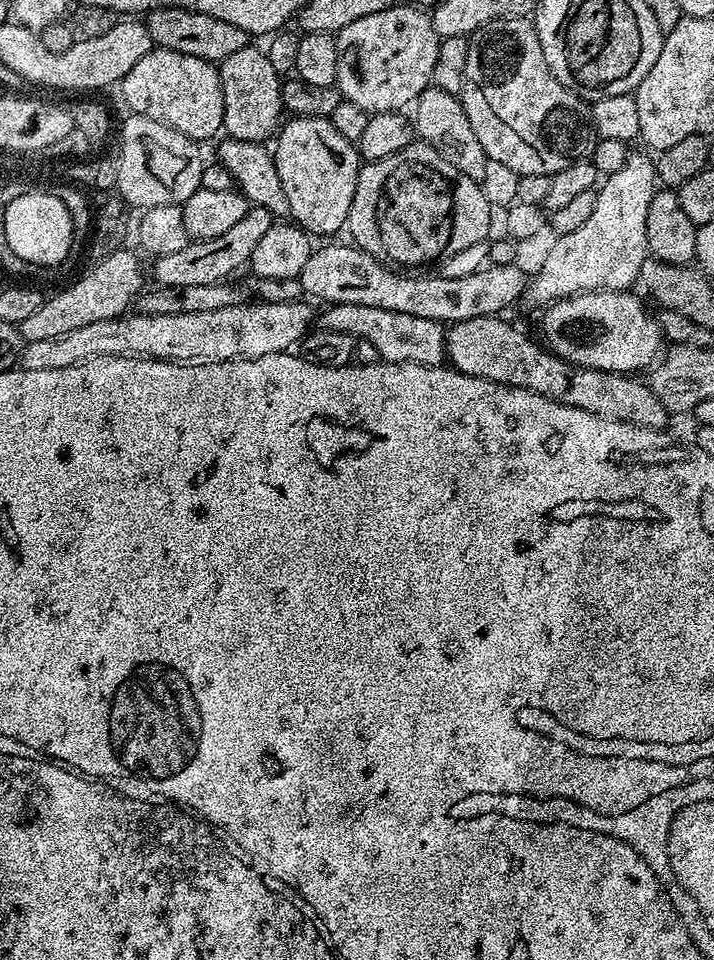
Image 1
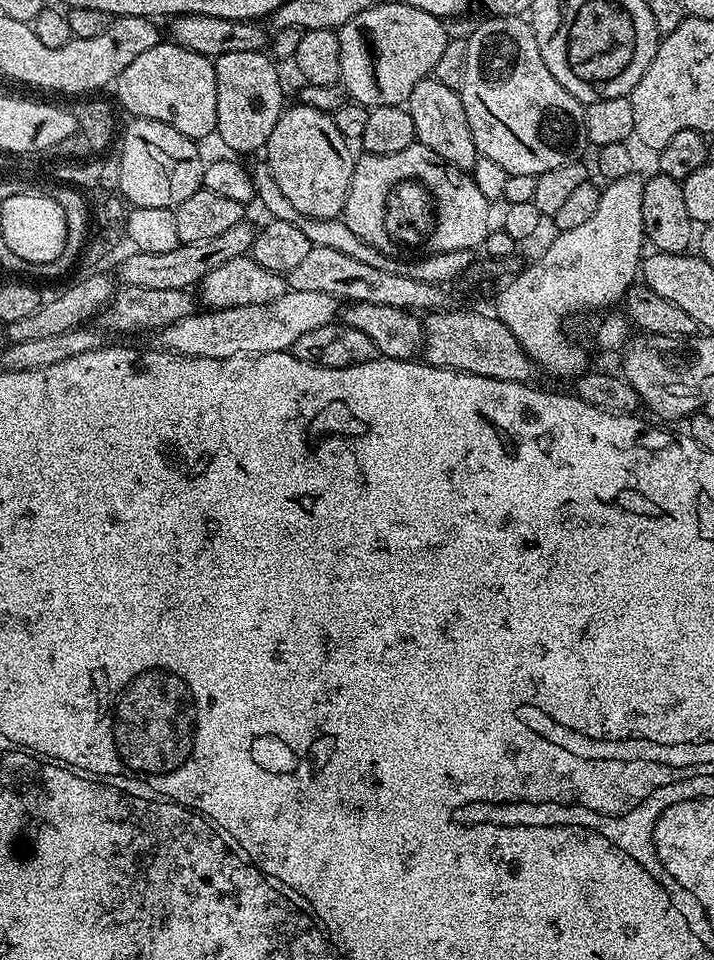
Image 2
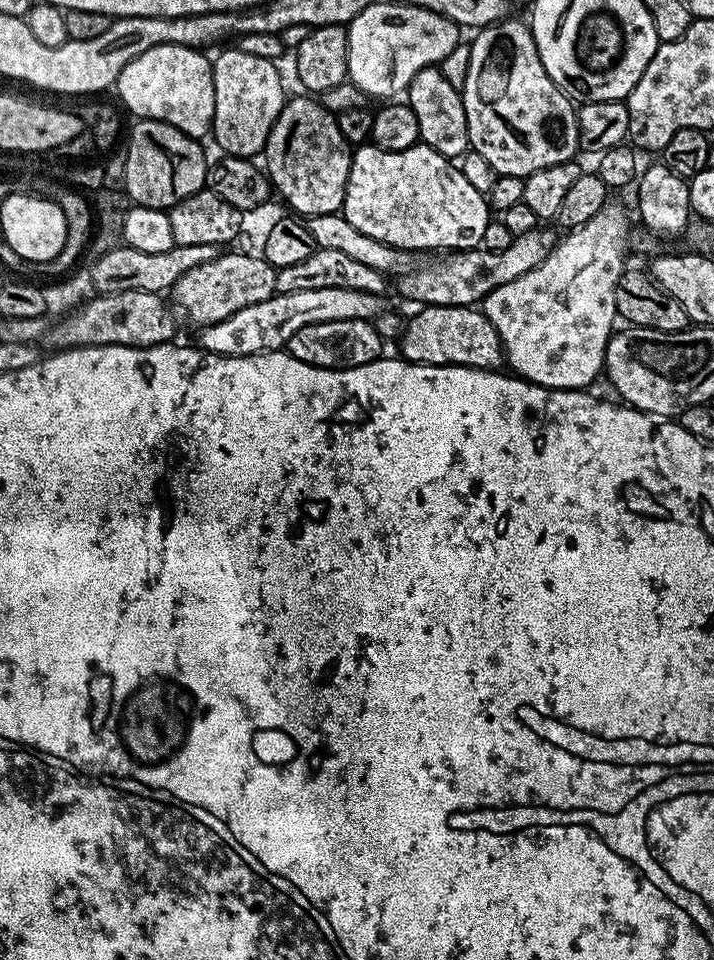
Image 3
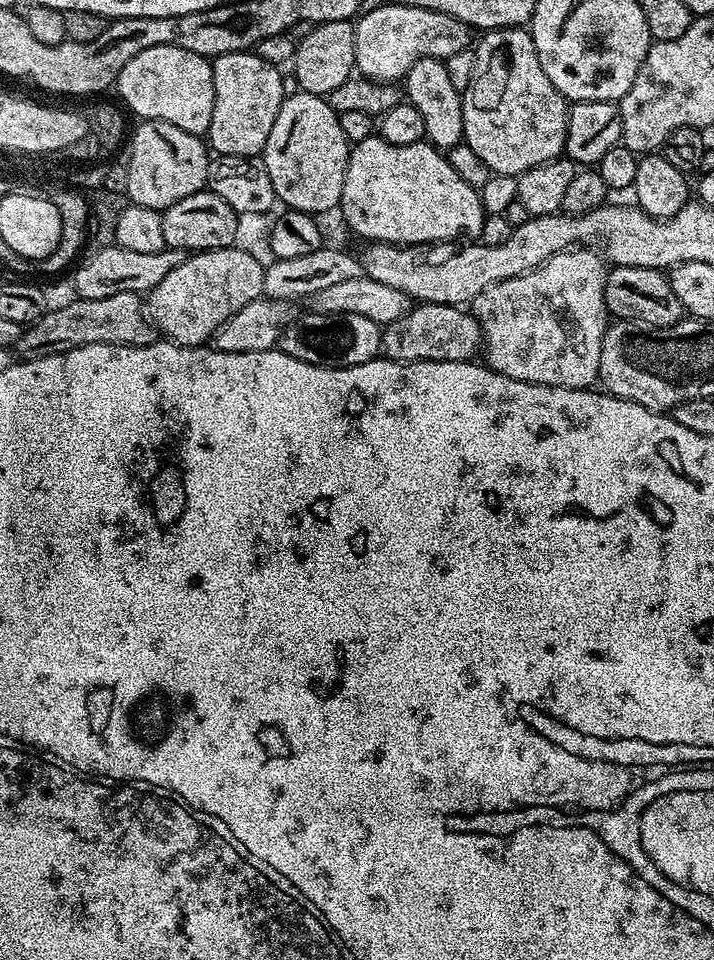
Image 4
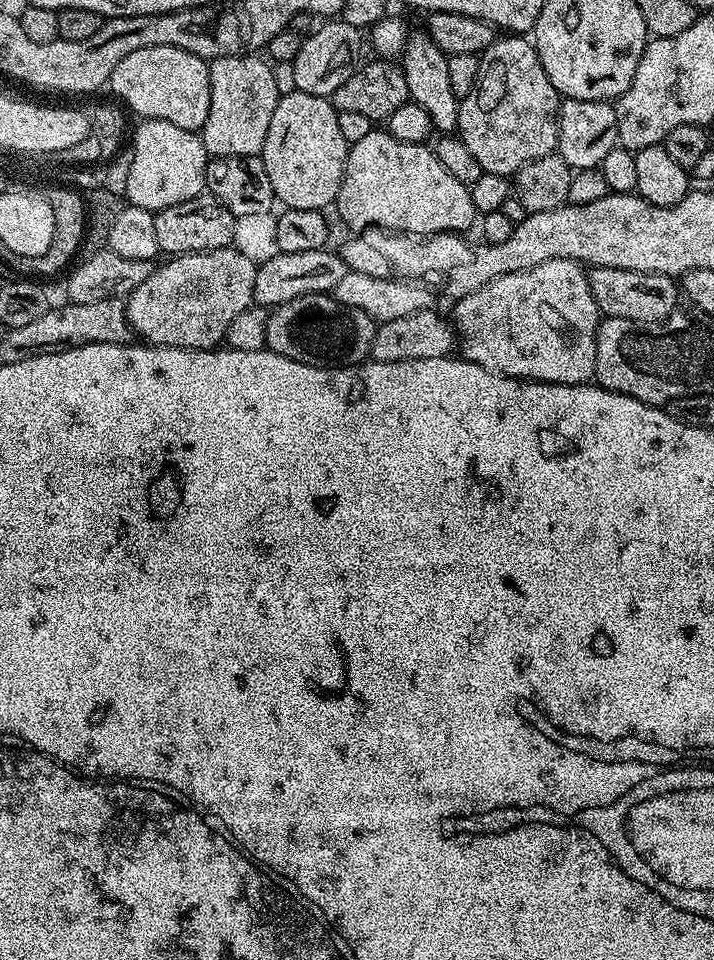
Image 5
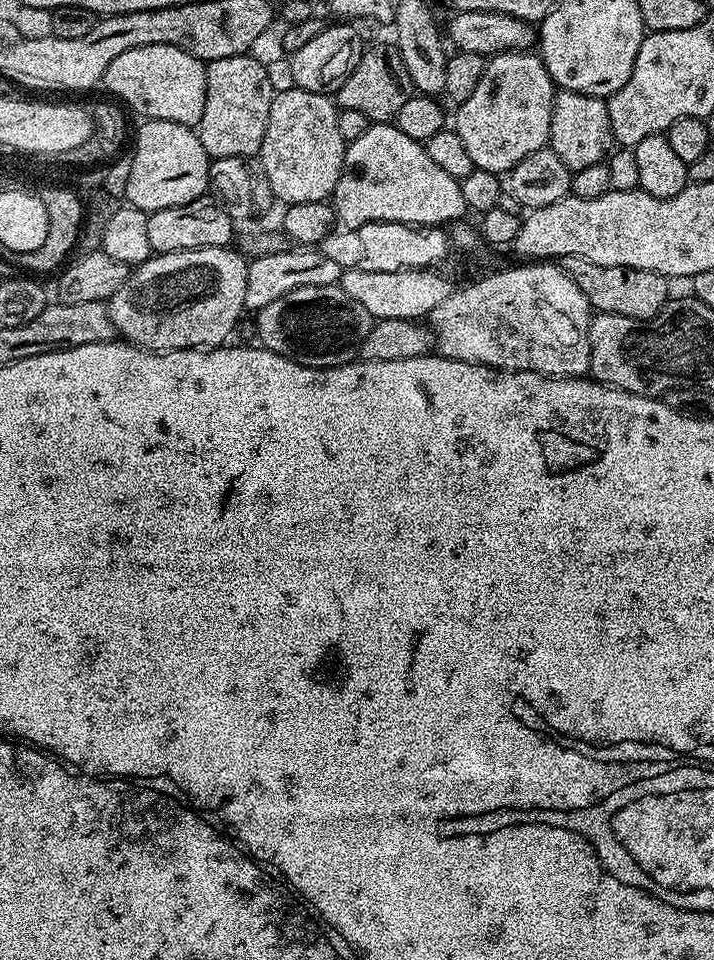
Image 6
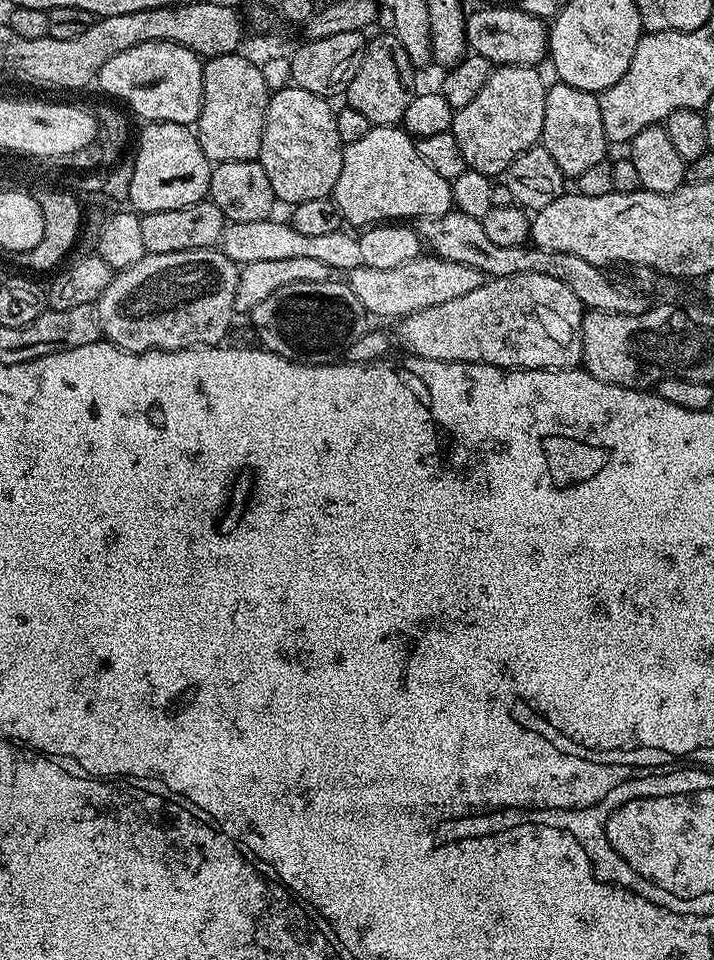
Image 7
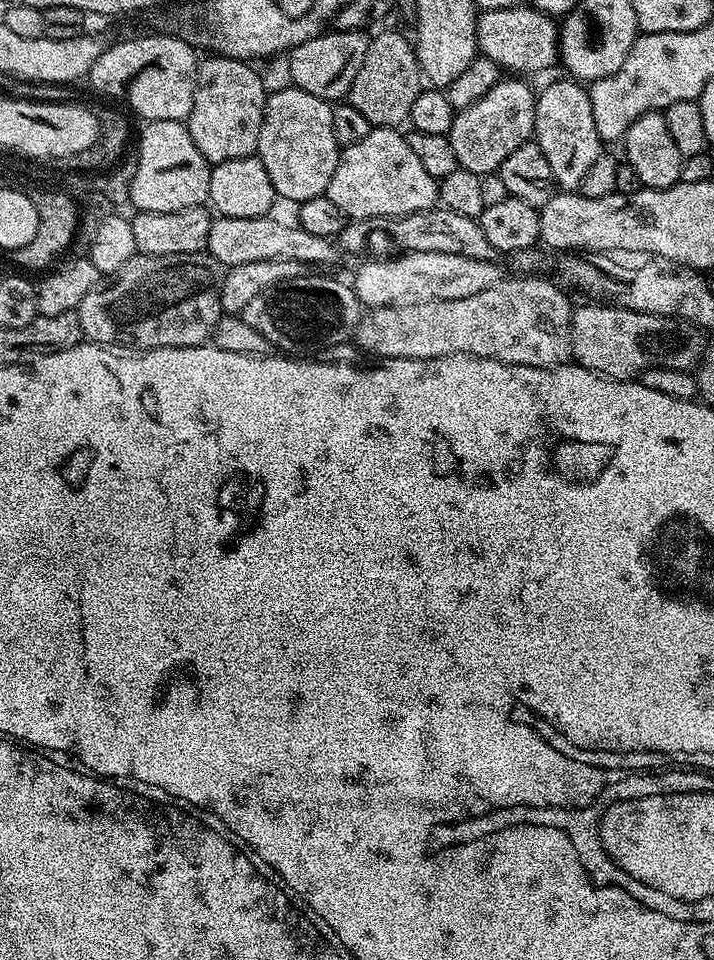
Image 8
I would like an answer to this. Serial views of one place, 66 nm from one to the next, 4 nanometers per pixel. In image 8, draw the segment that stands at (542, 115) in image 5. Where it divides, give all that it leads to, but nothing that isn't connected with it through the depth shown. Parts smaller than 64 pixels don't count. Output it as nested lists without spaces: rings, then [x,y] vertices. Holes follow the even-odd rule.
[[[501,78],[493,88],[486,90],[486,94],[482,94],[482,98],[478,98],[478,102],[474,102],[474,106],[457,111],[447,137],[450,146],[454,146],[460,167],[479,176],[499,173],[502,162],[506,162],[518,146],[533,139],[537,93],[534,88],[532,92],[524,80],[527,79]]]

